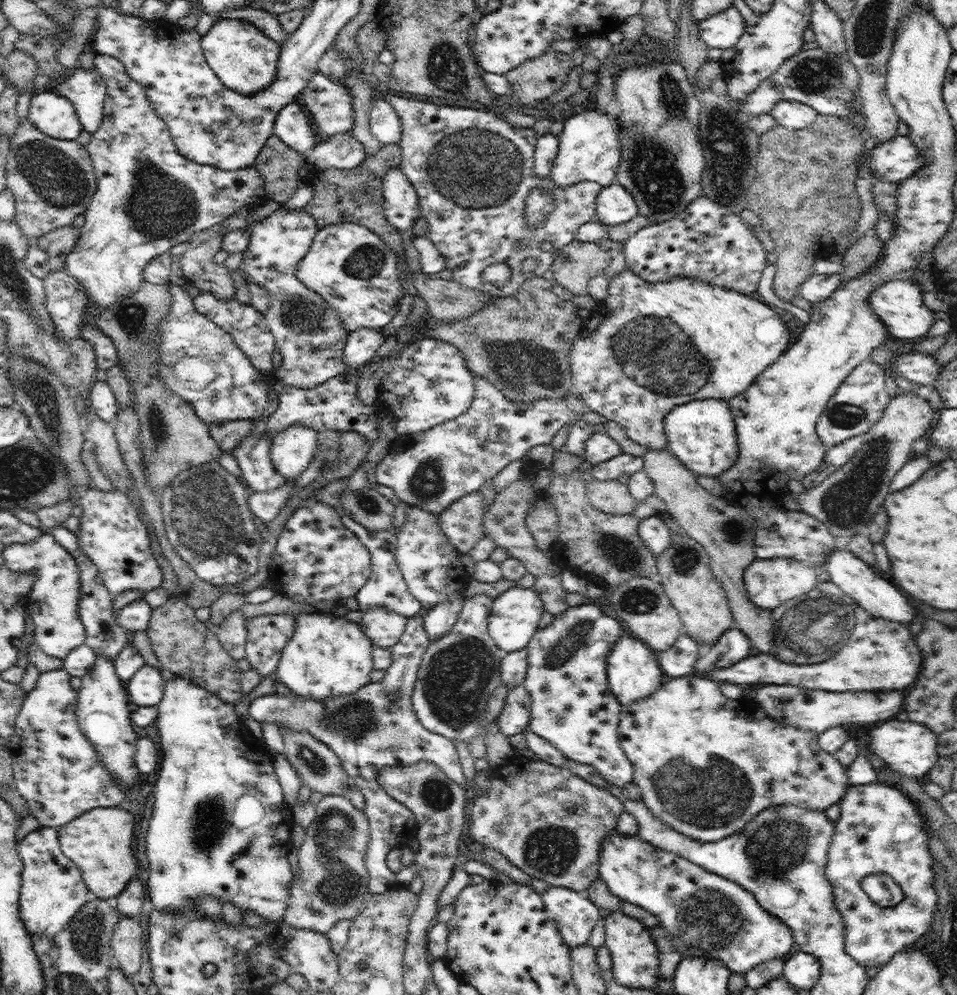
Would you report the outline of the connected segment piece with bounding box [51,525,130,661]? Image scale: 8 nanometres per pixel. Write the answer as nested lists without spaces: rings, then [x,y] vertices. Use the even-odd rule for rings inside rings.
[[[58,525],[52,529],[51,533],[56,542],[64,547],[76,561],[78,573],[80,573],[80,602],[78,602],[78,613],[80,620],[84,623],[86,633],[86,646],[90,646],[97,656],[104,656],[108,660],[114,660],[120,651],[130,644],[130,634],[124,627],[117,623],[116,614],[114,614],[113,596],[108,592],[102,577],[98,574],[96,565],[92,559],[82,553],[82,547],[78,543],[78,535],[76,532],[70,531],[66,526]]]

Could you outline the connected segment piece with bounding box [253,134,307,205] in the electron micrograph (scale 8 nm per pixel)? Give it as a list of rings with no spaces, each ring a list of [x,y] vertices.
[[[272,134],[262,147],[253,166],[266,180],[264,190],[267,199],[283,205],[292,198],[292,194],[302,183],[298,179],[298,170],[306,164],[306,154],[284,144]]]

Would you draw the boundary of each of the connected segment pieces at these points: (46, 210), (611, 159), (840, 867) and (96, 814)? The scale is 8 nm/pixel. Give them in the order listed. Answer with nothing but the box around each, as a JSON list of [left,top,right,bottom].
[[6,117,97,244],[550,107,622,188],[826,781,940,967],[57,808,138,899]]

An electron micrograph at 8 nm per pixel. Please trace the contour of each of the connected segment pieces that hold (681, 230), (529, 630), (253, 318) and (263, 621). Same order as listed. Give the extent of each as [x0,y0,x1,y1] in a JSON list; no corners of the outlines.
[[618,193,768,296],[488,584,544,653],[193,292,277,374],[245,614,296,678]]

